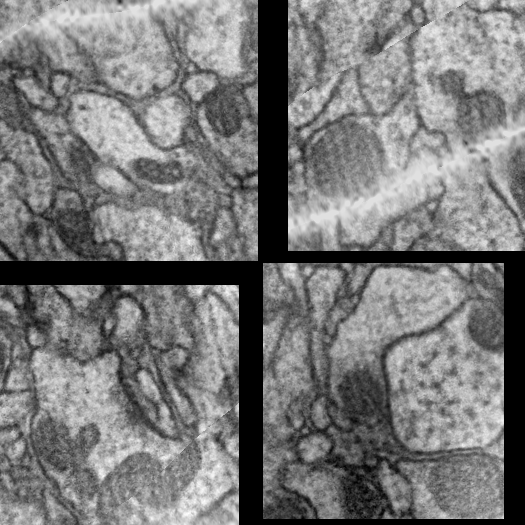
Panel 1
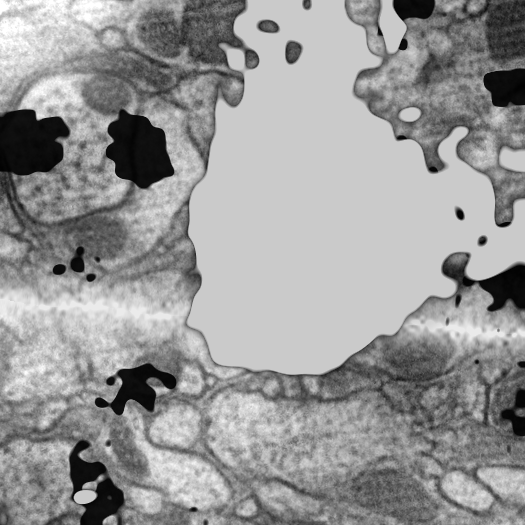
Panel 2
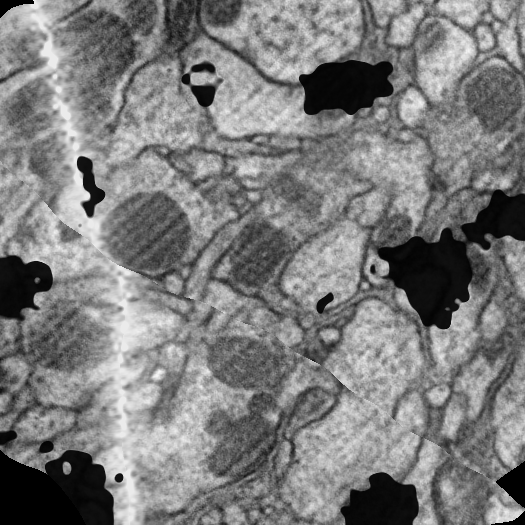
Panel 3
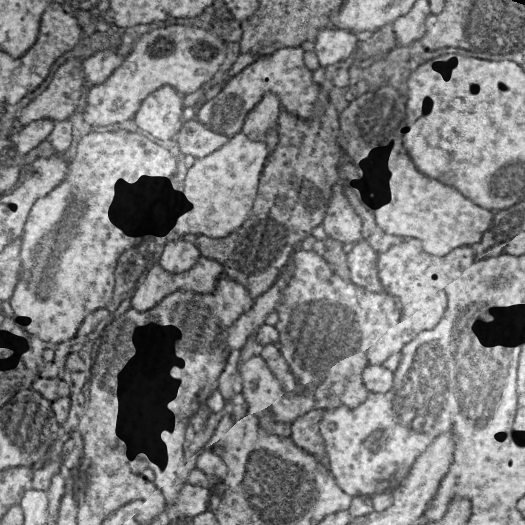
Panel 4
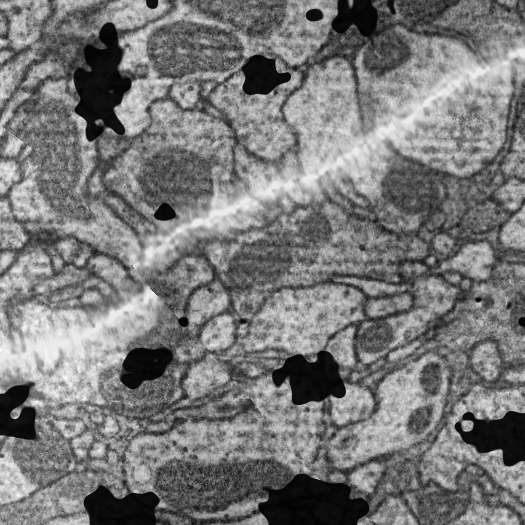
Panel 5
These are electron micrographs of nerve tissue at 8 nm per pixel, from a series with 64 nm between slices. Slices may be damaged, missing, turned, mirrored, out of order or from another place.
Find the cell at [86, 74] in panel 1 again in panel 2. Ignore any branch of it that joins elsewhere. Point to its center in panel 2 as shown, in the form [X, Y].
[285, 503]

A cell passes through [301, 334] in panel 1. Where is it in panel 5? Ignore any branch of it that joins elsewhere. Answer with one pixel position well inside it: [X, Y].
[433, 297]

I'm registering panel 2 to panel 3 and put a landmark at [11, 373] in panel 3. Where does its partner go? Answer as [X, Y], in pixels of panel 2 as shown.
[511, 114]

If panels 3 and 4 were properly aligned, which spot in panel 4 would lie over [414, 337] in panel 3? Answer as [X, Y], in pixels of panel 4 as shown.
[123, 135]

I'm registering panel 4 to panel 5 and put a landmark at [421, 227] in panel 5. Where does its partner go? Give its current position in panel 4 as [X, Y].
[347, 104]

